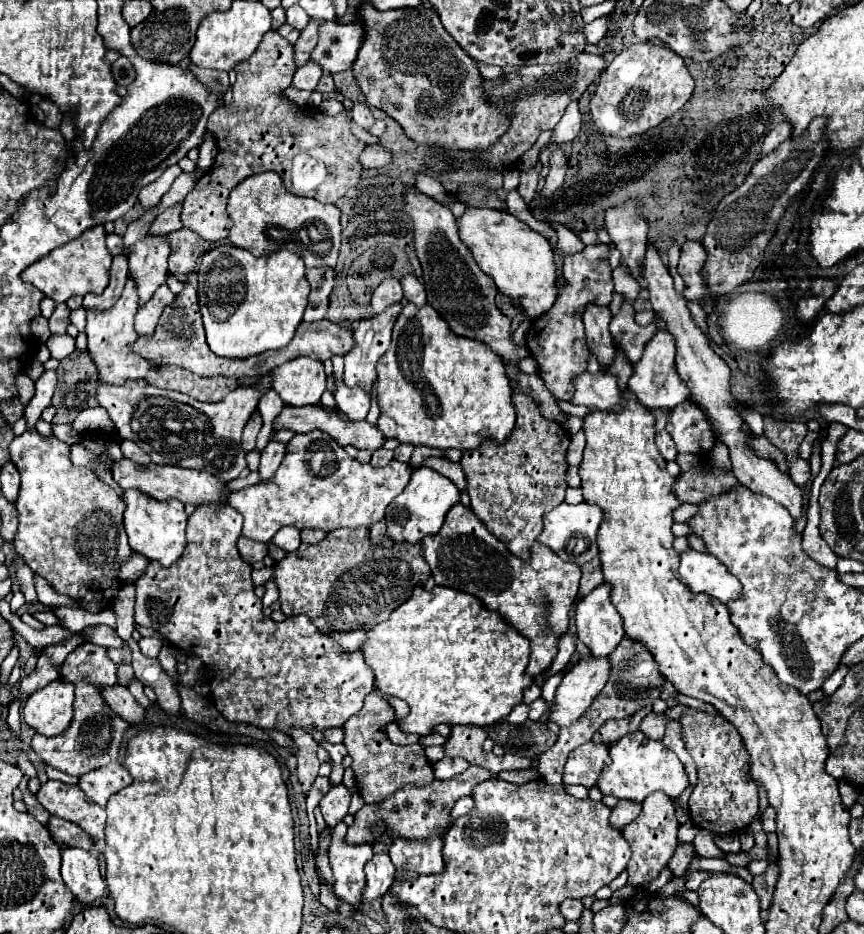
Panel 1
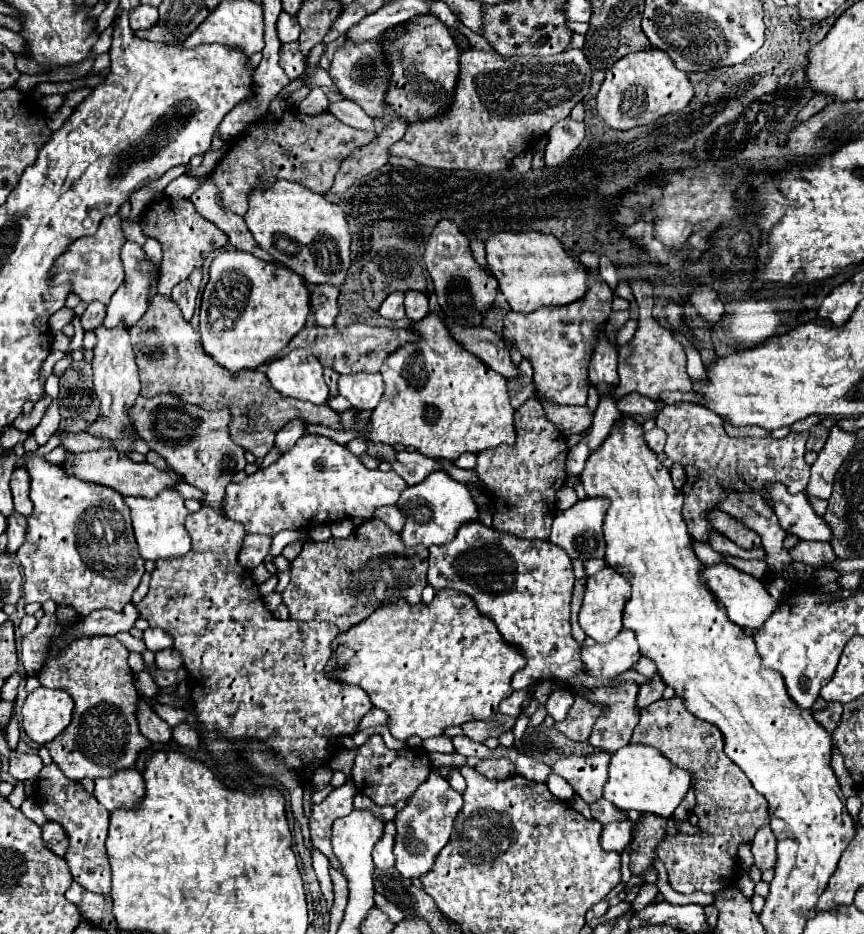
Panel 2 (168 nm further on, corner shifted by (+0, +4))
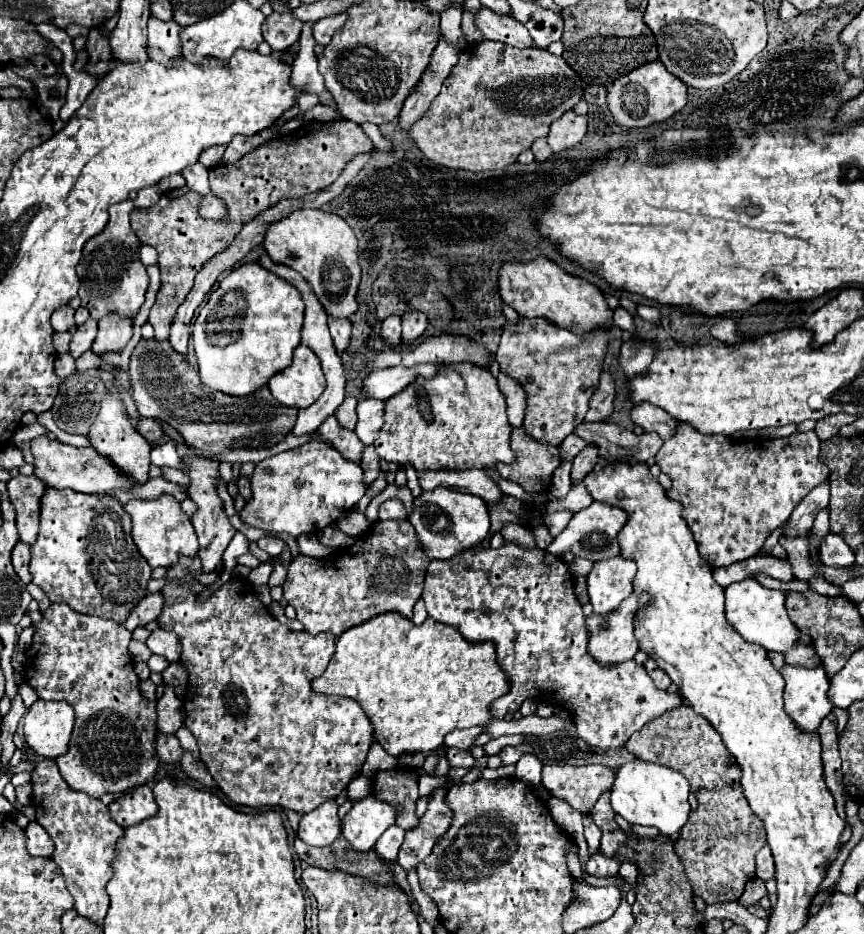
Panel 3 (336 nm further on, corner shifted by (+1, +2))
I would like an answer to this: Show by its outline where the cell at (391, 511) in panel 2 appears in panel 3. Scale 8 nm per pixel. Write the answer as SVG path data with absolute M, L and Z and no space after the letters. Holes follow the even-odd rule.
M390 499L390 501L384 501L380 505L378 521L388 521L388 519L406 519L406 509L404 509L402 501Z

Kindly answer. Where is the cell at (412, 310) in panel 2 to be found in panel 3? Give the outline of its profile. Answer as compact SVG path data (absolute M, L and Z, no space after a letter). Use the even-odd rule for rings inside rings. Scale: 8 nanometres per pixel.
M408 311L402 315L402 341L414 343L418 337L424 335L428 327L428 317L420 311Z

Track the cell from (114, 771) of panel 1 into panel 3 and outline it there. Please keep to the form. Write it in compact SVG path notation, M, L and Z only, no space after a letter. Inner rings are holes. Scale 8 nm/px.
M138 785L132 791L124 793L120 799L112 801L108 809L110 809L110 817L118 825L128 827L140 823L146 817L152 817L158 811L158 805L154 801L152 789L148 785Z

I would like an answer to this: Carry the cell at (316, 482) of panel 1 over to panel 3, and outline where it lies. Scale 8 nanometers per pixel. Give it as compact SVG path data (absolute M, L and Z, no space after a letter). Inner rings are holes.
M308 441L296 449L260 461L254 469L250 489L252 497L246 501L242 511L238 511L242 523L262 529L264 533L288 533L292 537L298 537L302 533L318 533L320 529L340 521L366 495L368 485L364 483L364 471L360 463L344 461L344 457L324 441Z

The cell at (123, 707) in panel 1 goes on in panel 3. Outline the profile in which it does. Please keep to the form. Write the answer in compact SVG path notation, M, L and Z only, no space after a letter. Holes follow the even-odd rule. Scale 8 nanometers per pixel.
M158 733L158 737L156 737L156 753L158 753L160 761L164 761L164 763L176 763L176 761L180 761L182 747L180 747L176 735Z

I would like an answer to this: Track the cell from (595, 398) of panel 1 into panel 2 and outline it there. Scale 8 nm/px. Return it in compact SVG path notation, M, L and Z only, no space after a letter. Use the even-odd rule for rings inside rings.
M631 393L631 395L625 395L621 401L619 401L619 411L623 415L643 415L643 417L653 417L655 411L659 409L659 403L657 401L651 401L649 397L643 397L639 393Z

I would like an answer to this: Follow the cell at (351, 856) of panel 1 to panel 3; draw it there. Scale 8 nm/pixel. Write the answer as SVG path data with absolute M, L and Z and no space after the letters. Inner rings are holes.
M374 795L354 803L354 807L342 819L342 837L352 843L358 853L366 853L374 847L378 837L394 825L396 809L376 799Z

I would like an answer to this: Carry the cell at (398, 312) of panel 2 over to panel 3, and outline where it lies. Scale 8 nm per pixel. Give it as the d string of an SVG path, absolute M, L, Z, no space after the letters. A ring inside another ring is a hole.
M390 315L382 321L382 331L380 335L390 343L390 345L396 345L400 343L400 331L402 331L402 325L400 325L400 317L398 315Z

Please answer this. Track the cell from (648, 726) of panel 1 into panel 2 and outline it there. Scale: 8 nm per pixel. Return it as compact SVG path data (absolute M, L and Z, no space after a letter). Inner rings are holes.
M671 697L671 699L659 699L651 707L641 711L641 719L633 731L631 743L655 747L663 755L667 755L667 759L671 759L673 765L677 765L693 775L691 787L695 789L695 797L697 797L693 811L699 817L697 827L701 829L701 833L684 835L678 832L676 835L665 837L655 849L657 857L665 863L665 869L669 873L669 885L677 893L685 893L685 895L695 893L695 891L715 895L721 891L721 887L713 887L715 883L735 883L737 873L733 873L733 871L739 869L737 849L741 843L753 841L755 831L769 823L769 815L767 815L767 801L751 787L751 781L743 775L743 771L739 771L739 767L723 753L723 735L719 735L719 729L715 725L691 715L685 709L681 697Z

